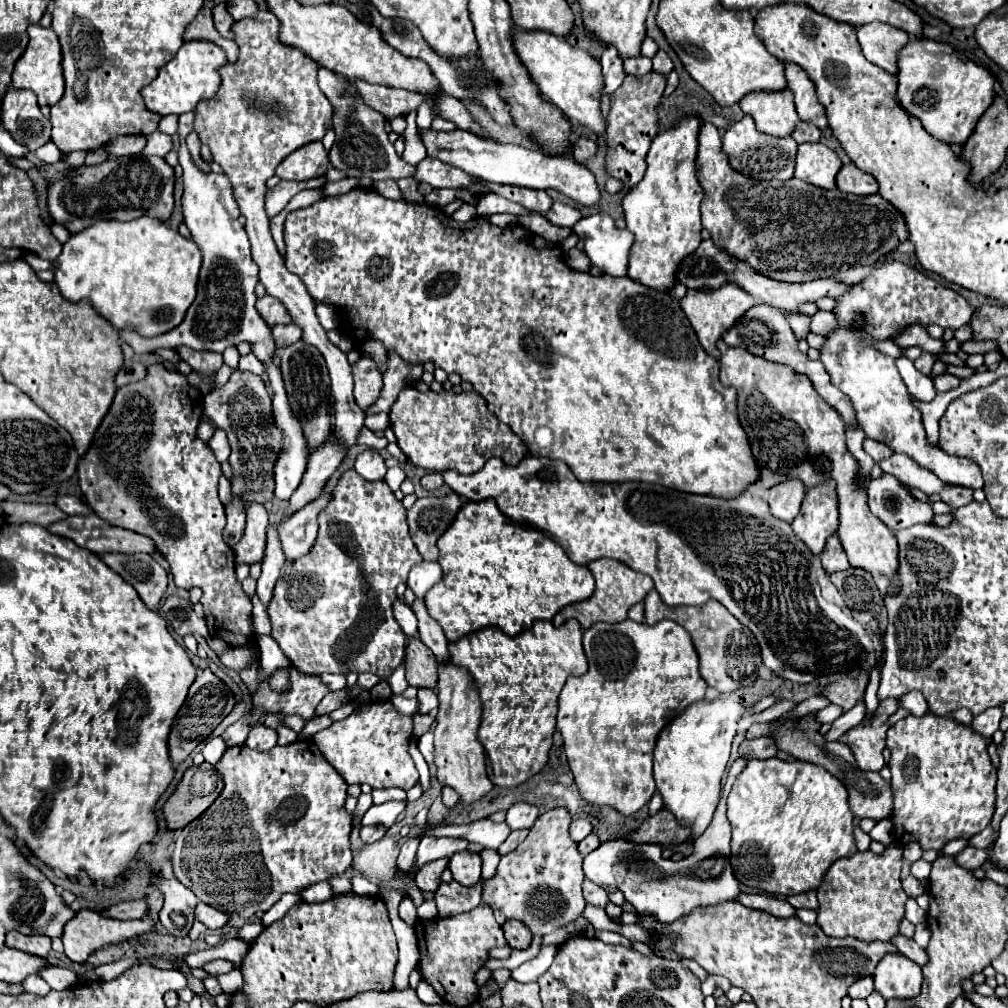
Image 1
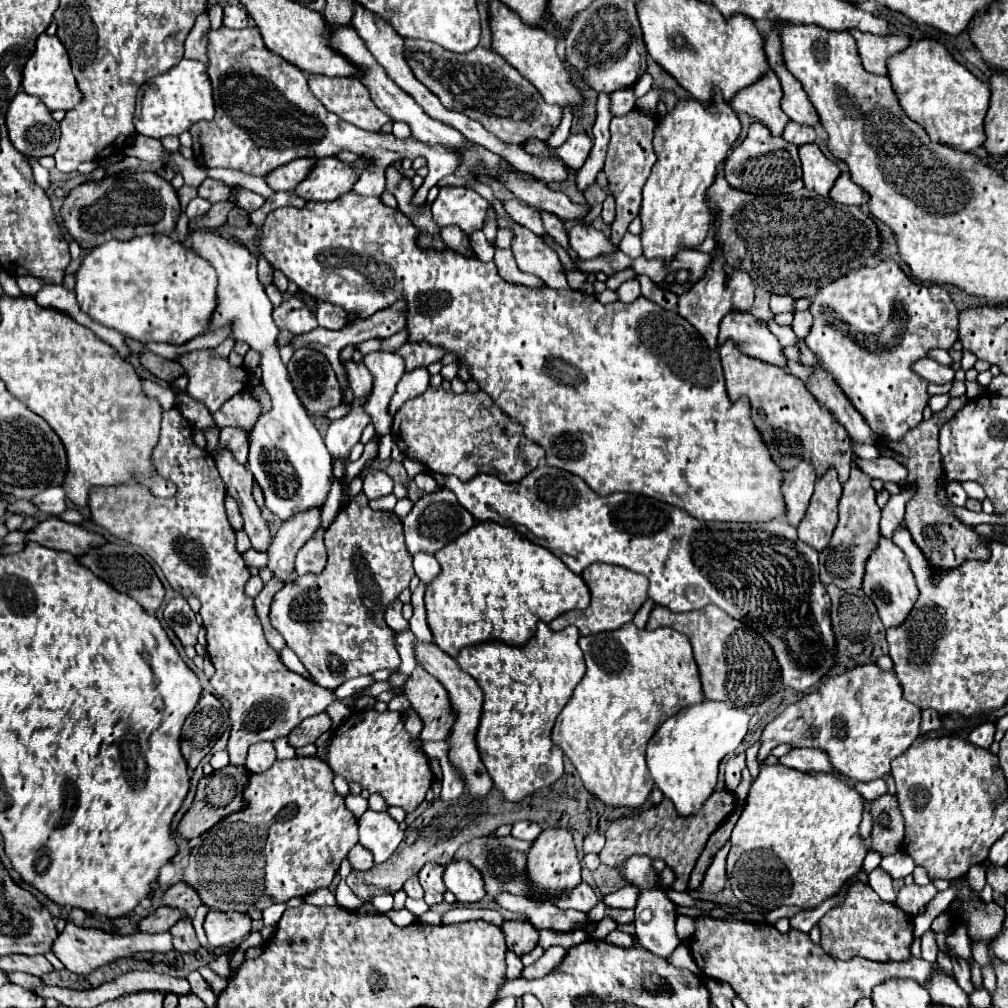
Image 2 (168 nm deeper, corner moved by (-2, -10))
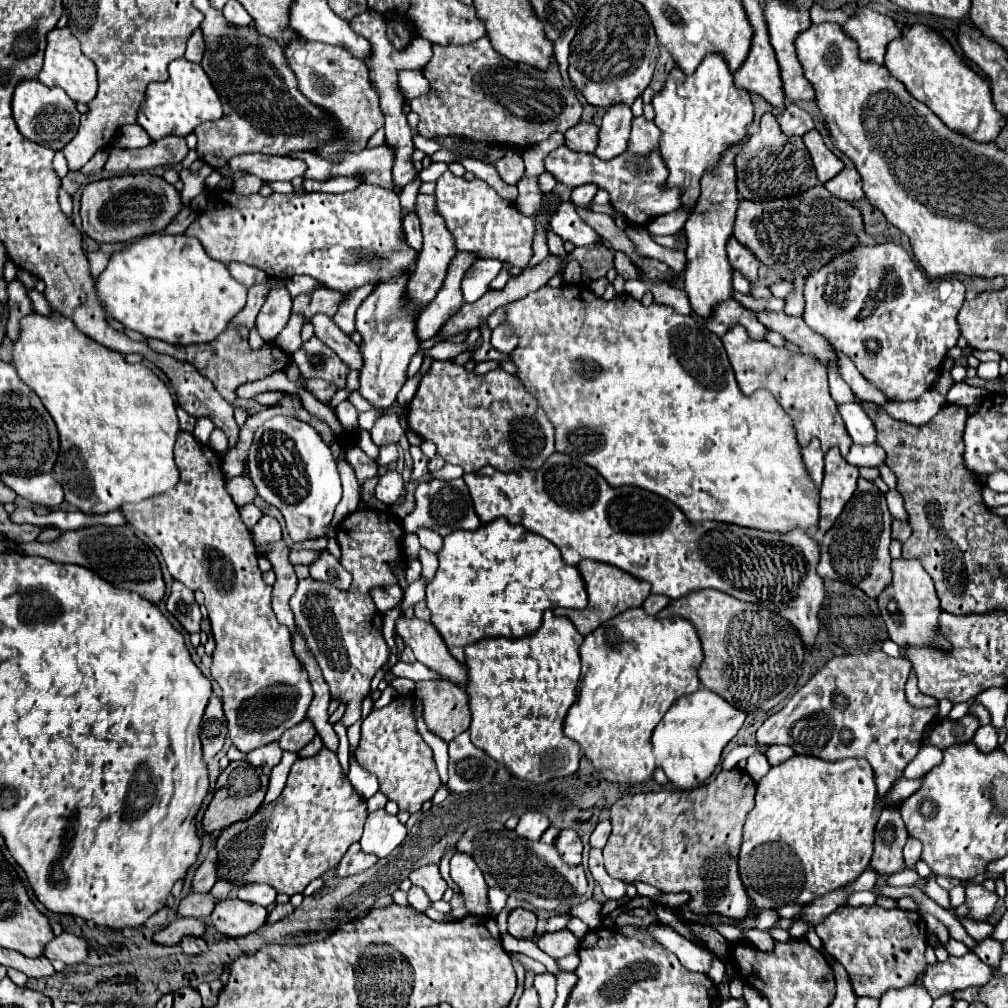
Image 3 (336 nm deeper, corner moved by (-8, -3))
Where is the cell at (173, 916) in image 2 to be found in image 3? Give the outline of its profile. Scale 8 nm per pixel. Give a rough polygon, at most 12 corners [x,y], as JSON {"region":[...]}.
{"region":[[190,893],[180,901],[176,917],[208,921],[216,899]]}

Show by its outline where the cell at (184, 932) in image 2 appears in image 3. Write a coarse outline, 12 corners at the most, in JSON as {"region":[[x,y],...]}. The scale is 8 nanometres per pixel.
{"region":[[186,937],[180,941],[184,953],[196,955],[208,949],[202,937]]}

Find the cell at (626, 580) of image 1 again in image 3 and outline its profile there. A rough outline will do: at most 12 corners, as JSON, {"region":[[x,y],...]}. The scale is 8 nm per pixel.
{"region":[[600,561],[578,569],[586,609],[554,609],[582,635],[642,607],[650,583]]}

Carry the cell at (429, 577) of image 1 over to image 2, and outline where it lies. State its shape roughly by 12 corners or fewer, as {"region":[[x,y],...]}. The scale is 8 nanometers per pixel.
{"region":[[414,554],[414,570],[430,584],[440,564],[432,554]]}

